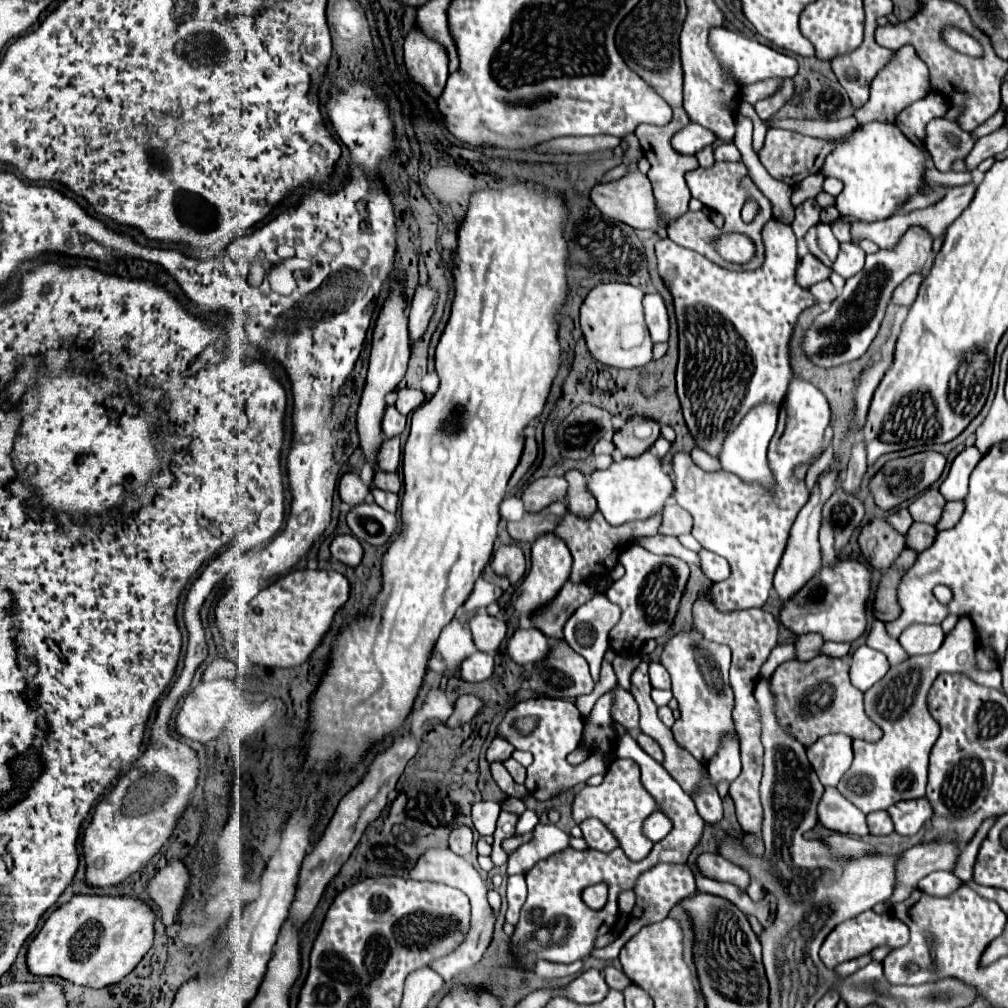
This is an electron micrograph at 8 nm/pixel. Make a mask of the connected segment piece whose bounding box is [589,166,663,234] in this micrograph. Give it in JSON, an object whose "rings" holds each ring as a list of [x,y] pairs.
{"rings":[[[629,166],[629,172],[613,182],[605,182],[605,184],[597,184],[591,192],[591,202],[601,210],[601,214],[619,220],[631,228],[649,228],[657,234],[663,232],[663,228],[659,228],[659,216],[657,216],[657,206],[655,206],[655,198],[651,192],[651,184],[649,178],[645,174],[639,172],[637,166]]]}

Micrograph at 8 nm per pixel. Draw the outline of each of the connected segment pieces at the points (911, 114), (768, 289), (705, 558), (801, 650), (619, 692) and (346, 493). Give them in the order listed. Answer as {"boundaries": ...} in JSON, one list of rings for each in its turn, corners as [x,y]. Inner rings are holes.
{"boundaries":[[[[939,92],[927,94],[923,100],[913,102],[907,106],[895,120],[895,124],[901,128],[907,138],[913,142],[919,142],[921,148],[925,148],[925,126],[931,122],[931,118],[941,118],[947,114],[947,100]]],[[[771,220],[771,230],[761,232],[765,246],[765,262],[757,270],[727,270],[705,256],[675,246],[669,238],[655,244],[657,272],[673,296],[677,326],[679,326],[679,364],[677,364],[677,394],[681,400],[685,422],[695,436],[699,448],[717,456],[721,444],[731,428],[735,428],[743,416],[761,402],[781,404],[787,394],[787,386],[793,378],[789,366],[789,338],[797,316],[815,298],[809,290],[795,282],[796,266],[799,261],[797,239],[791,226],[779,220]]],[[[699,550],[699,568],[703,572],[703,576],[711,582],[721,582],[729,576],[729,564],[727,560],[723,560],[721,556],[715,556],[707,550]]],[[[803,634],[795,642],[795,658],[807,662],[819,654],[821,646],[823,646],[823,638],[819,634]]],[[[619,686],[615,688],[615,708],[611,708],[611,712],[615,716],[615,722],[623,724],[627,732],[633,736],[639,734],[639,708],[627,690]]],[[[355,472],[343,474],[343,478],[339,480],[339,496],[345,502],[345,506],[357,506],[365,502],[369,496],[369,490],[371,486],[365,484]]]]}

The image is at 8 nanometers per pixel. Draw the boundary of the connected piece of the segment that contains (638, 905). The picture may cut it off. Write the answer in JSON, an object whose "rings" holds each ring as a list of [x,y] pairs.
{"rings":[[[657,864],[655,868],[643,872],[643,876],[639,876],[639,880],[635,882],[635,908],[631,912],[631,916],[627,916],[627,926],[625,930],[619,934],[619,938],[609,944],[607,948],[601,948],[601,950],[593,950],[591,954],[595,958],[617,958],[619,956],[619,950],[627,944],[627,940],[631,936],[635,936],[635,932],[639,932],[643,926],[647,924],[653,924],[653,922],[661,922],[663,918],[667,918],[669,910],[683,898],[691,896],[697,888],[695,888],[695,878],[693,878],[693,872],[687,864]]]}

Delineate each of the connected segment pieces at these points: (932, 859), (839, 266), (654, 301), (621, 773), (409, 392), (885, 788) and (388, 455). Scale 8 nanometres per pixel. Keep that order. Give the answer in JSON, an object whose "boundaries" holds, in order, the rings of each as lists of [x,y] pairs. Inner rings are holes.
{"boundaries":[[[[947,842],[915,844],[911,850],[905,850],[895,864],[895,892],[891,894],[891,900],[885,902],[885,906],[891,908],[891,904],[905,900],[917,888],[917,882],[933,870],[951,872],[957,856],[959,848]]],[[[849,242],[839,246],[839,256],[833,262],[833,270],[843,278],[851,278],[859,270],[863,270],[863,264],[865,264],[865,252],[857,244]]],[[[647,294],[643,298],[643,314],[645,314],[645,324],[649,328],[653,344],[667,342],[669,318],[667,318],[667,308],[663,304],[663,298],[659,294]]],[[[615,758],[607,772],[605,772],[605,778],[599,786],[595,788],[583,788],[581,790],[581,798],[577,796],[577,802],[579,802],[579,810],[583,810],[581,816],[573,816],[573,820],[577,824],[581,824],[583,820],[587,818],[597,818],[601,820],[611,832],[613,836],[617,838],[619,846],[623,848],[623,852],[627,854],[629,860],[637,862],[637,860],[643,860],[649,850],[653,848],[653,842],[647,840],[643,834],[641,834],[641,826],[643,826],[643,820],[657,810],[657,802],[653,800],[653,796],[649,796],[649,792],[643,788],[641,780],[639,780],[639,766],[633,762],[633,760],[627,760],[627,758]]],[[[403,388],[403,390],[397,390],[397,402],[395,402],[395,408],[401,412],[401,414],[411,414],[413,410],[417,410],[421,404],[425,402],[425,394],[421,390],[415,390],[415,388]]],[[[961,618],[955,628],[945,636],[941,648],[927,656],[911,656],[907,662],[891,668],[891,672],[865,692],[867,716],[883,730],[883,738],[877,742],[853,742],[853,764],[839,782],[839,792],[851,800],[865,814],[873,810],[885,810],[901,800],[923,798],[927,784],[929,752],[939,738],[939,724],[927,710],[927,692],[935,678],[943,672],[963,672],[977,684],[1001,688],[1001,672],[979,672],[975,668],[977,650],[975,624],[969,618]]],[[[399,436],[387,438],[381,448],[379,448],[379,456],[377,456],[377,466],[383,472],[395,472],[401,464],[401,444],[399,444]]]]}

